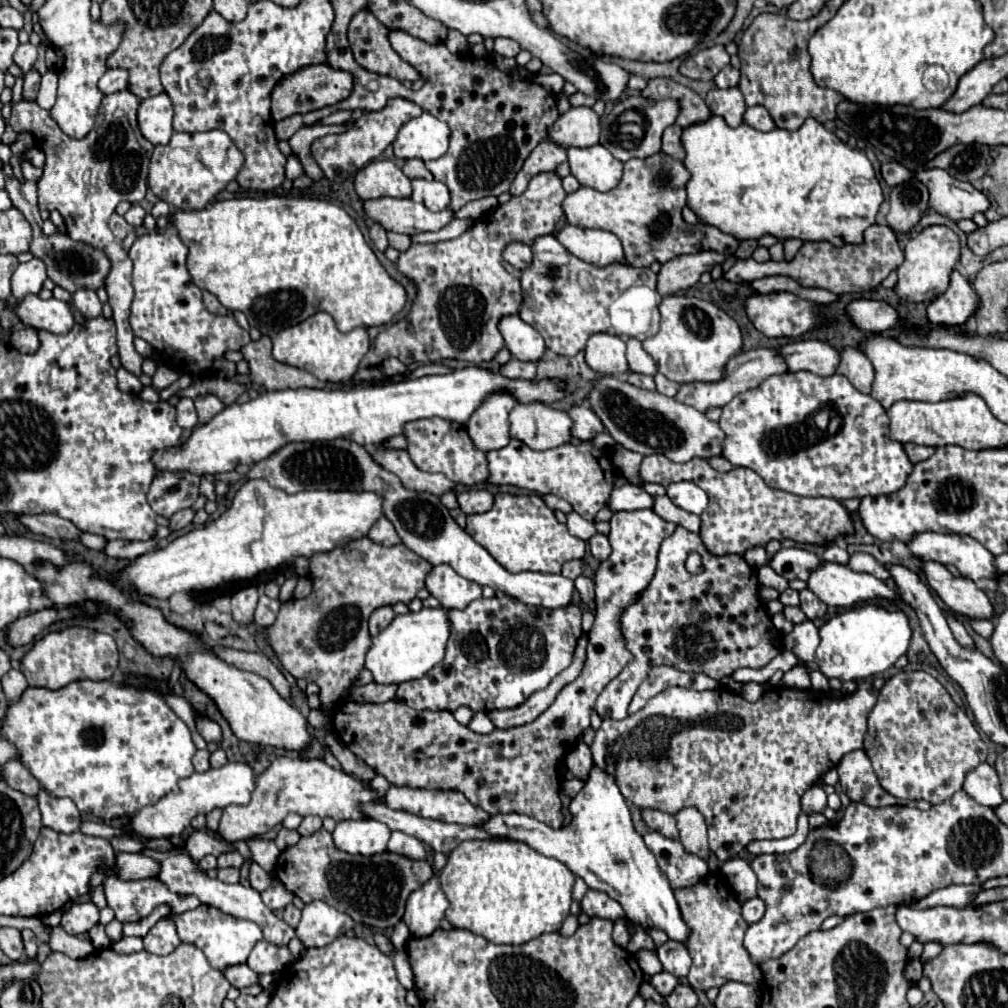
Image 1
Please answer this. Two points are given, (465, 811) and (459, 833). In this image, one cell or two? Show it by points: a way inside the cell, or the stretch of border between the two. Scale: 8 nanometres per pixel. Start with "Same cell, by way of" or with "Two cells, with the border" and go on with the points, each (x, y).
Two cells, with the border (385, 803), (393, 810), (410, 812), (411, 814), (421, 816), (421, 818), (430, 818), (441, 820), (441, 822), (462, 825), (478, 825)

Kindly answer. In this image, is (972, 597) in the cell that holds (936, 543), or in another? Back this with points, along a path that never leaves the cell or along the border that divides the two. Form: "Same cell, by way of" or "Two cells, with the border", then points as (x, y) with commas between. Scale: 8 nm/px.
Two cells, with the border (960, 575), (964, 576), (965, 578), (970, 578), (971, 580), (974, 580), (978, 583)

